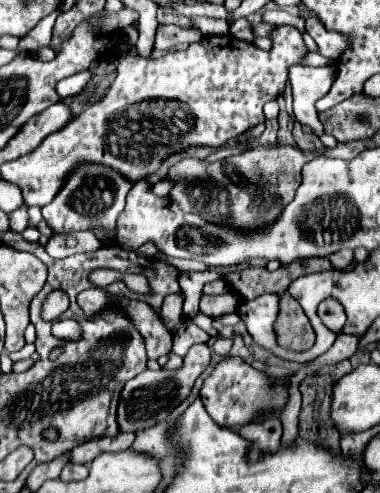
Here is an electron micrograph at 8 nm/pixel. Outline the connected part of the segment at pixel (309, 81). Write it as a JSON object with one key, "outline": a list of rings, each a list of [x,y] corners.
{"outline":[[[291,66],[289,82],[293,86],[293,112],[297,122],[309,126],[317,138],[325,134],[319,114],[315,110],[315,100],[325,96],[335,80],[335,66]]]}

